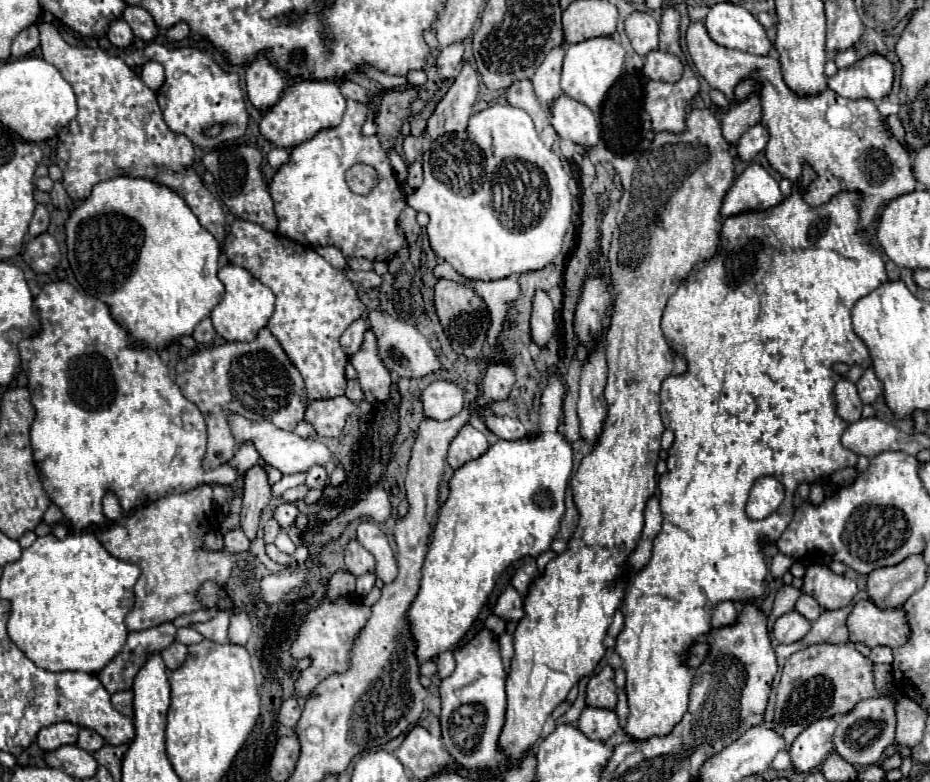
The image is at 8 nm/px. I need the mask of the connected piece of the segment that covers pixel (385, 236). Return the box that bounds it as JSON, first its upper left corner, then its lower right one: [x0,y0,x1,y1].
[270,100,406,260]

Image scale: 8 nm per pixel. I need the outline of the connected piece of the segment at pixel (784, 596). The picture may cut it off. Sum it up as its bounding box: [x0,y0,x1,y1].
[768,586,804,630]

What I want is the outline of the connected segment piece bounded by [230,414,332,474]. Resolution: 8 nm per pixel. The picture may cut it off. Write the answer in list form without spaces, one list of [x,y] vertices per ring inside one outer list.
[[[232,414],[230,416],[230,426],[232,426],[232,432],[234,432],[236,440],[252,442],[258,448],[260,456],[268,464],[272,464],[274,468],[278,468],[282,474],[306,472],[312,466],[324,466],[332,458],[332,454],[330,454],[330,450],[328,450],[326,444],[310,440],[310,438],[300,438],[294,432],[284,432],[284,430],[280,430],[274,424],[268,424],[268,422],[250,422],[250,420],[246,420],[246,418],[238,416],[238,414]]]

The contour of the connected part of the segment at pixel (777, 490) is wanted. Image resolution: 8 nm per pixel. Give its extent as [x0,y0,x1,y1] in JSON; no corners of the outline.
[745,478,784,520]

